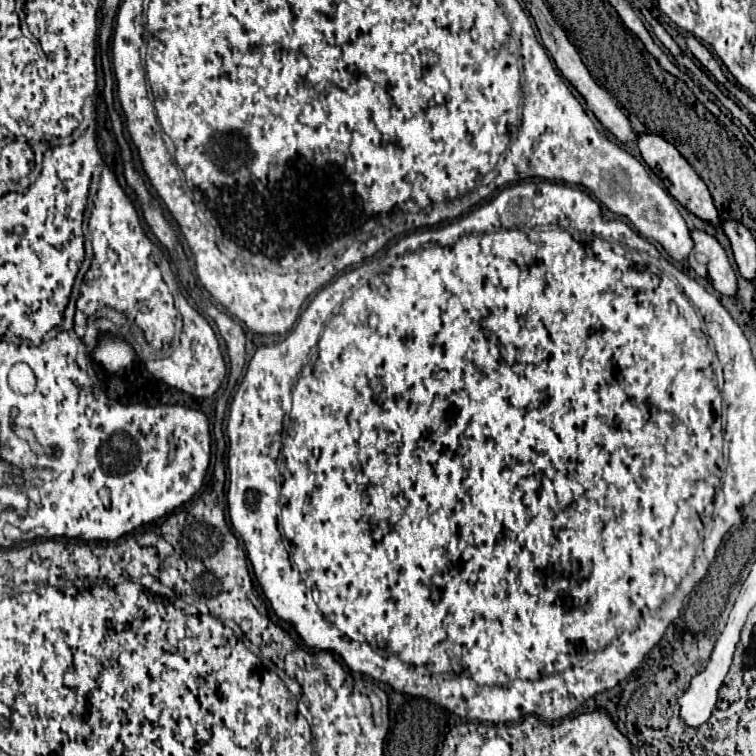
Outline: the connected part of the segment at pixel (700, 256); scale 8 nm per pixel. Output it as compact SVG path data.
M692 230L690 238L694 242L692 252L688 254L688 264L690 268L702 276L708 278L710 284L726 296L734 296L736 294L736 274L726 258L724 248L720 246L720 242L700 230Z

